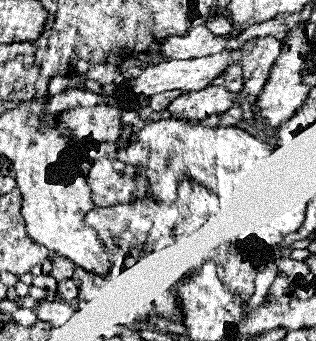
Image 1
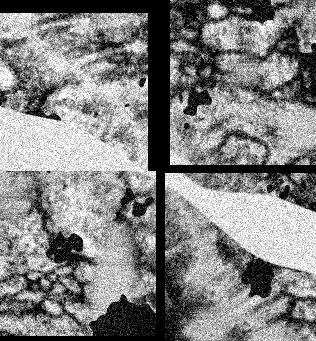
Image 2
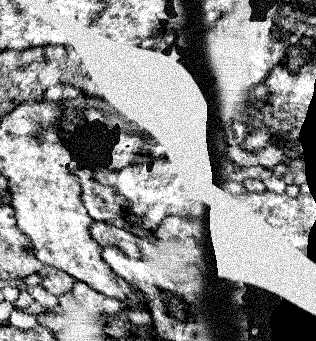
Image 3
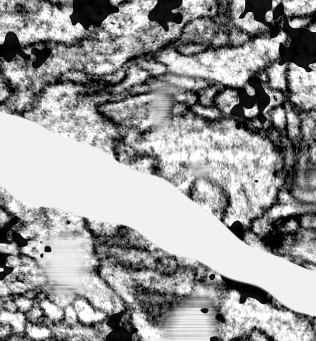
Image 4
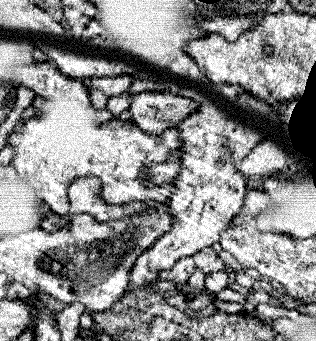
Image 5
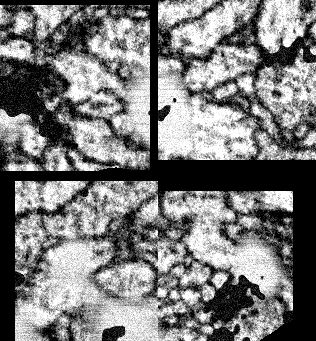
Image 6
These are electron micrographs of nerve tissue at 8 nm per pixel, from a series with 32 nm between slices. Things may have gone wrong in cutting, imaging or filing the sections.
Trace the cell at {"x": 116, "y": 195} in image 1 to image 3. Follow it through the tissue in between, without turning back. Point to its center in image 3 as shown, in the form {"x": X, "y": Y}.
{"x": 104, "y": 204}

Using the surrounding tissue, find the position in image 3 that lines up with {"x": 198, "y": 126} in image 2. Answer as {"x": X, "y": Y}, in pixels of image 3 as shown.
{"x": 141, "y": 200}

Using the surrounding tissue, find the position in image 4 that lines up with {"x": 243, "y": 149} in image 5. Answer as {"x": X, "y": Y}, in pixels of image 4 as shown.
{"x": 21, "y": 213}

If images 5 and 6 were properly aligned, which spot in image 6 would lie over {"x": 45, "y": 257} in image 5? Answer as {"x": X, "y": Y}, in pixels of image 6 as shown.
{"x": 57, "y": 79}

